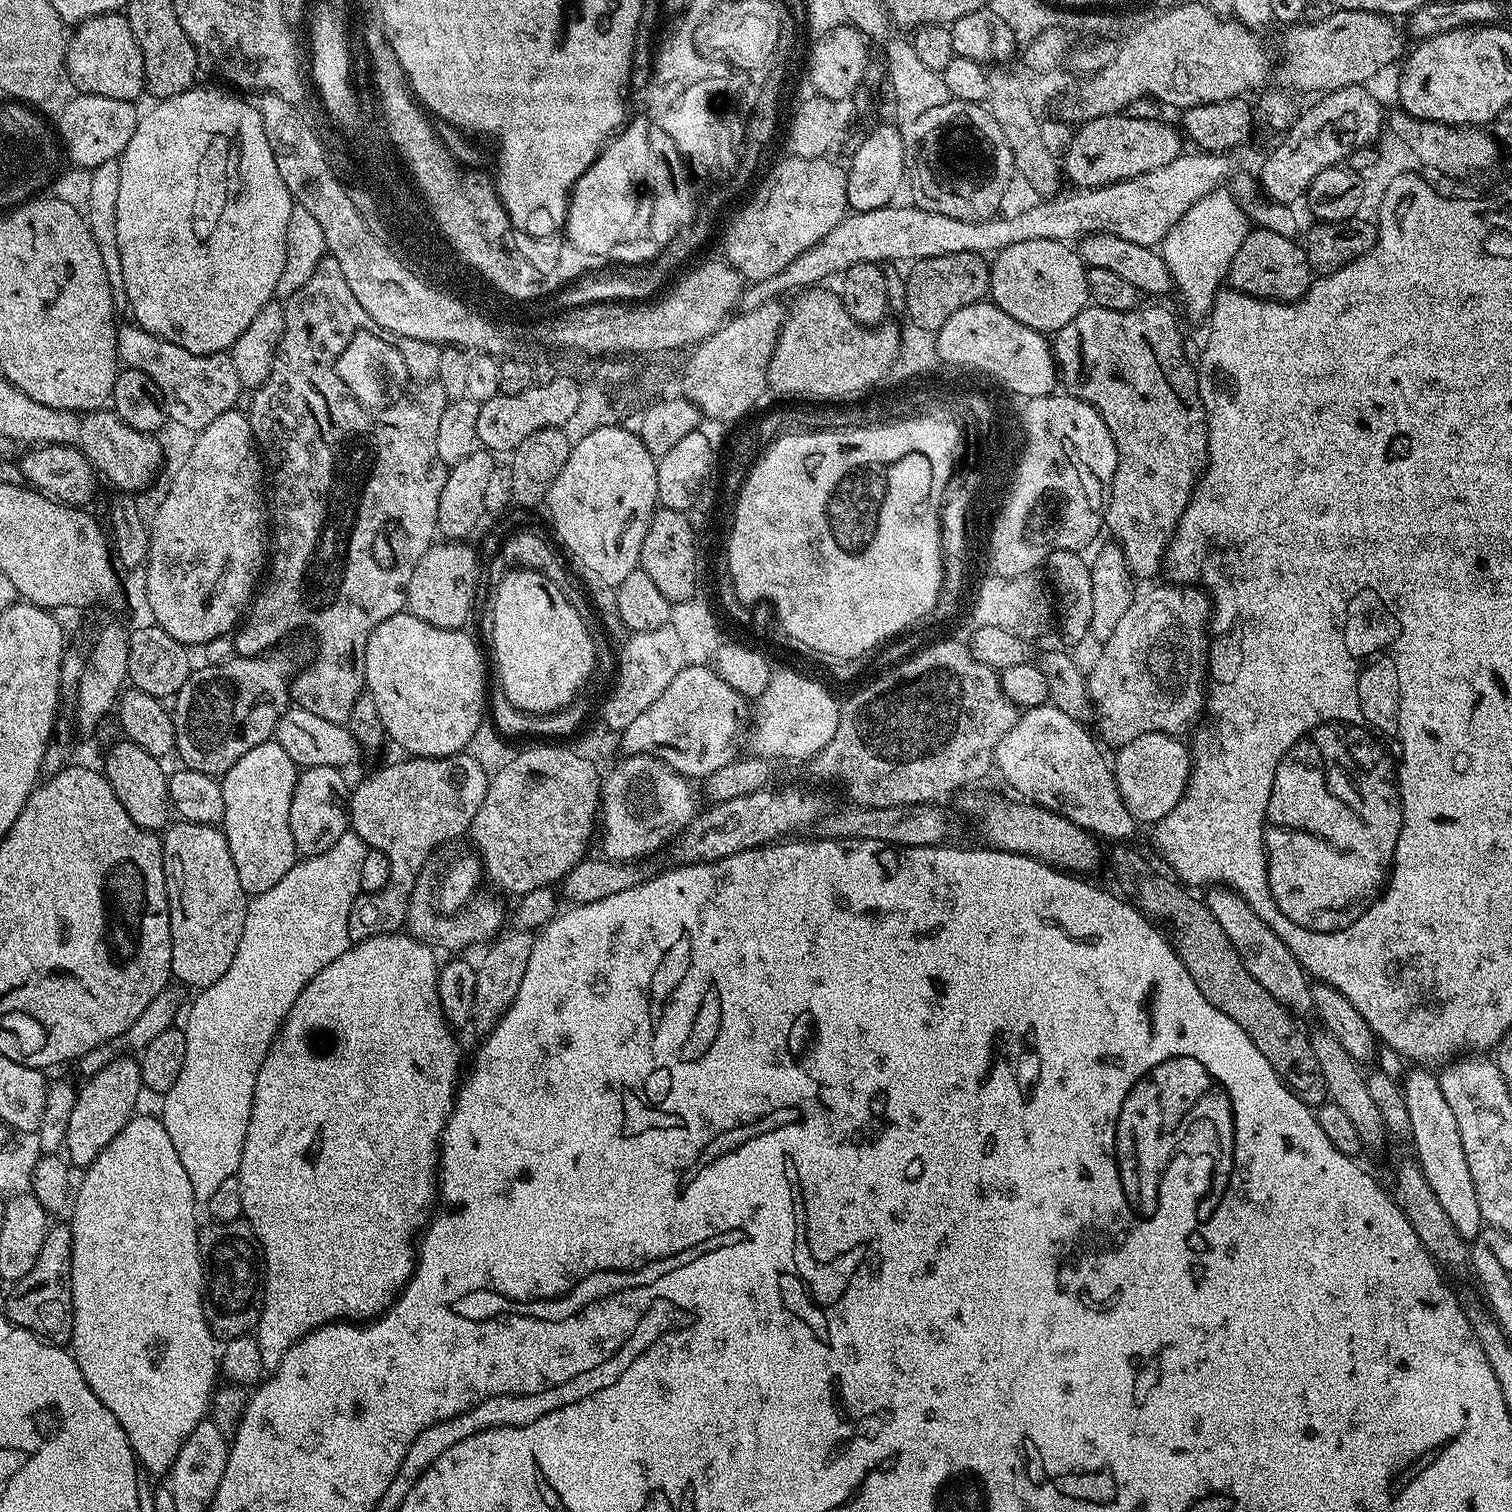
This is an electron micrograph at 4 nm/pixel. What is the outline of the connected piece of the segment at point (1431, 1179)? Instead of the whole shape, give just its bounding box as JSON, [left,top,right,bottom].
[1402,1066,1485,1242]

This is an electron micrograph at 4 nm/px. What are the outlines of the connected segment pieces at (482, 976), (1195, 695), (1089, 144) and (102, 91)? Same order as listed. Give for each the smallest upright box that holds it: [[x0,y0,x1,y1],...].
[[471,930,536,1034],[1086,586,1210,746],[1062,114,1182,190],[66,12,144,101]]

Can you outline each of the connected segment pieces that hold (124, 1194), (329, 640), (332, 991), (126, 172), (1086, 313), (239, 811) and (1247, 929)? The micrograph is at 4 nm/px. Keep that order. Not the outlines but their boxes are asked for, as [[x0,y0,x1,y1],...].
[[70,1115,218,1478],[234,255,448,725],[238,934,462,1370],[118,88,294,356],[1051,306,1208,581],[222,739,298,897],[1204,886,1313,1016]]

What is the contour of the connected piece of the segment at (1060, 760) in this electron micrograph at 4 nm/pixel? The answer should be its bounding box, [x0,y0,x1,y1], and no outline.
[993,702,1138,842]

